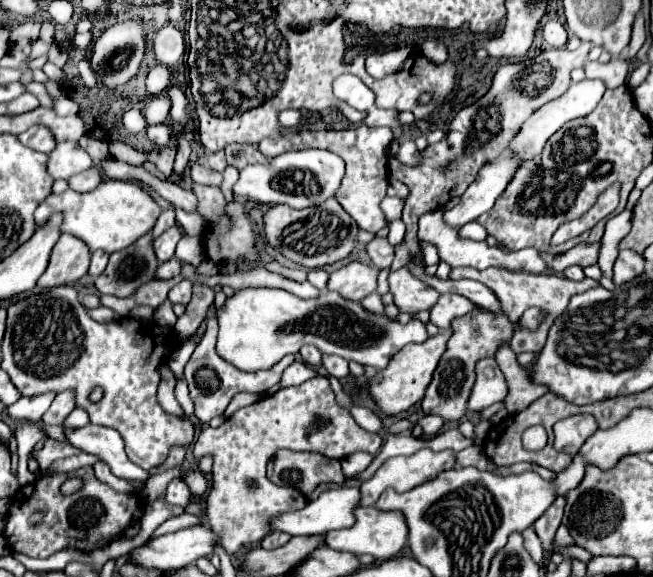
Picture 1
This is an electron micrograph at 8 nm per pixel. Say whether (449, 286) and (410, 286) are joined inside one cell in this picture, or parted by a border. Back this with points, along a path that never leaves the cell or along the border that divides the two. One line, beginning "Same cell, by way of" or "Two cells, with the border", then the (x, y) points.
Two cells, with the border (407, 268), (410, 270), (410, 273), (431, 285), (441, 294)

